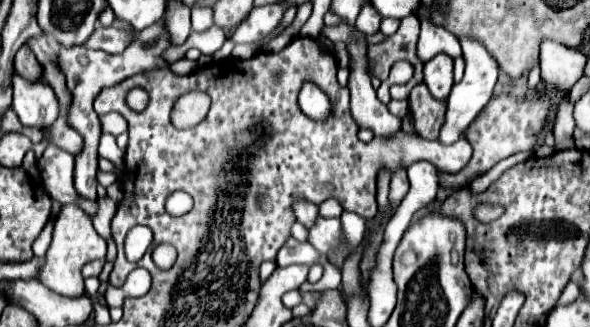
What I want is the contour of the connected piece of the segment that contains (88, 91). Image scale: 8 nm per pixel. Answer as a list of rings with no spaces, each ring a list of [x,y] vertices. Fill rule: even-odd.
[[[161,18],[159,22],[151,24],[149,28],[137,32],[133,42],[121,54],[107,54],[107,52],[101,52],[101,50],[87,50],[83,46],[61,48],[59,50],[61,68],[65,68],[65,78],[69,80],[69,88],[73,88],[73,112],[69,112],[69,124],[73,124],[73,128],[77,128],[81,132],[81,136],[85,136],[85,152],[81,152],[81,156],[77,156],[77,160],[75,160],[75,190],[81,198],[97,200],[95,172],[97,172],[97,142],[99,142],[99,136],[101,136],[99,116],[93,110],[93,100],[95,100],[97,92],[101,92],[101,88],[113,86],[113,84],[129,78],[129,76],[135,76],[139,72],[169,70],[171,64],[163,58],[163,52],[171,46],[173,46],[171,36],[165,28],[165,20]]]

